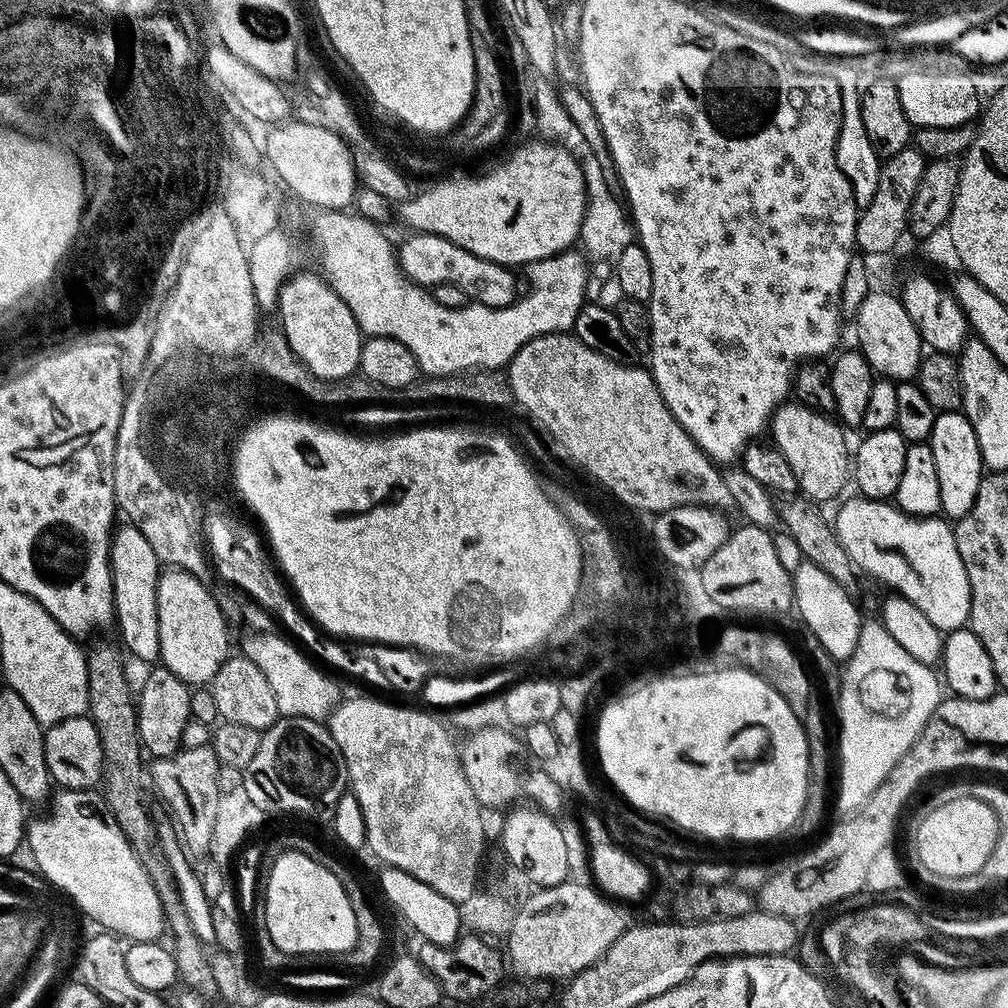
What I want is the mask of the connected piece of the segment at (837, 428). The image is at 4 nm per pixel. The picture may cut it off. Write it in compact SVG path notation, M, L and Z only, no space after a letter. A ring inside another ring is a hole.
M785 402L777 408L776 412L772 415L770 421L770 433L772 432L772 437L770 437L771 443L779 449L781 453L783 453L784 457L788 462L790 462L790 466L794 470L794 474L796 475L796 481L798 483L799 489L803 492L803 495L808 499L815 502L823 502L822 500L832 500L836 495L839 494L840 491L843 490L844 487L847 486L848 482L850 484L850 469L853 467L854 460L850 455L850 450L848 454L848 440L844 437L846 434L845 429L841 427L839 423L831 415L825 414L823 412L817 412L814 408L809 408L807 404L802 404L799 402Z

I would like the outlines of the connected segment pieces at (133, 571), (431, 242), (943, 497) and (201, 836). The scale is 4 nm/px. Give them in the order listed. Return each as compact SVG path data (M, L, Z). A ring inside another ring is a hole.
M131 526L117 527L112 534L112 593L114 594L115 627L120 627L120 636L124 639L123 647L132 651L142 663L152 666L160 660L160 630L158 628L158 582L162 565L154 554L154 546L146 540L142 530Z
M412 234L409 237L404 245L399 245L398 259L404 275L415 284L435 286L453 283L454 286L460 286L466 296L475 303L485 304L491 308L505 308L518 299L516 276L512 273L515 271L509 265L478 258L478 254L470 254L470 250L441 236Z
M961 411L937 413L932 434L928 440L934 450L935 465L938 469L939 500L941 511L952 520L969 512L977 498L978 486L984 477L983 460L978 450L974 428Z
M213 745L194 749L181 749L173 756L157 757L149 763L153 787L170 806L171 810L184 816L186 822L182 832L187 844L196 852L209 851L220 817L220 794L224 790L220 785L222 765Z

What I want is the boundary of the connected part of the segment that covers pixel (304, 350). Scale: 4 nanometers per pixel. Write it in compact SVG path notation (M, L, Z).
M302 272L289 276L280 288L279 327L286 342L290 342L290 350L294 350L315 376L323 380L344 380L360 367L360 351L364 345L360 327L346 302L342 302L327 280Z

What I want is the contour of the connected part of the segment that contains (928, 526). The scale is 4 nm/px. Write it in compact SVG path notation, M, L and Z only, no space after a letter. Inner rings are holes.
M857 499L846 501L834 518L837 537L855 567L914 602L941 632L947 634L965 627L969 623L972 590L962 554L958 554L953 525L940 514L910 516L887 499Z

